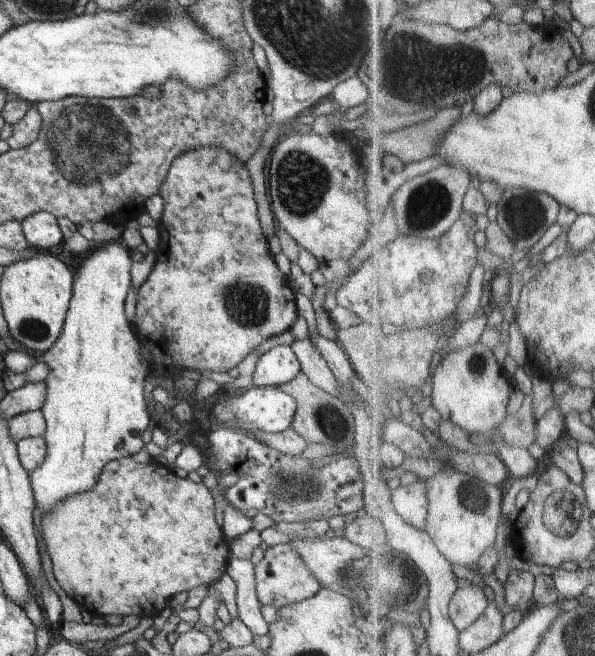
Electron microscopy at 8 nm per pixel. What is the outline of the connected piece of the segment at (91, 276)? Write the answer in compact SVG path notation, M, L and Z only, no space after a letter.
M121 241L99 243L93 251L94 254L90 254L88 258L84 258L84 262L80 264L80 270L74 274L73 294L68 306L68 312L66 313L64 327L62 328L60 336L58 336L58 340L54 342L54 346L52 346L48 352L44 353L43 356L36 357L37 362L44 362L48 364L48 368L50 368L50 374L48 374L48 378L45 380L46 400L44 400L44 406L42 406L41 409L47 425L44 434L46 458L44 458L44 462L42 462L38 468L34 468L34 470L29 473L34 502L36 508L41 509L42 516L44 516L44 514L50 514L52 508L54 508L56 504L60 504L60 502L66 502L66 498L72 498L72 496L76 496L76 494L82 494L82 492L88 492L90 488L94 488L94 484L98 482L98 476L100 476L102 468L104 468L108 462L133 456L143 451L145 444L141 436L145 430L153 426L153 419L148 414L148 406L144 396L145 381L147 376L152 372L151 365L148 364L148 360L146 360L146 356L144 356L144 350L142 350L142 346L140 346L140 342L133 332L134 329L132 329L132 325L125 318L124 310L128 290L130 290L131 287L130 269L133 260L130 256L130 252L127 251Z

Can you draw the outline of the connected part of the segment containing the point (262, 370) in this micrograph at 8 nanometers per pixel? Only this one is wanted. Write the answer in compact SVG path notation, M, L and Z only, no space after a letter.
M276 346L260 356L252 383L254 387L281 387L294 380L301 370L300 360L291 346Z

